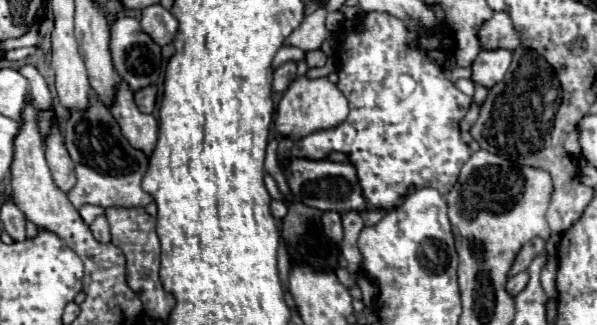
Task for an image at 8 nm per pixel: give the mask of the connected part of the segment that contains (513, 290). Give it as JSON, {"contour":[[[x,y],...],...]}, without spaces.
{"contour":[[[520,272],[508,280],[506,290],[510,296],[518,296],[526,288],[526,284],[528,284],[528,272]]]}

